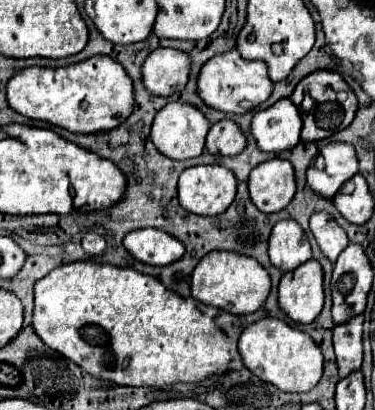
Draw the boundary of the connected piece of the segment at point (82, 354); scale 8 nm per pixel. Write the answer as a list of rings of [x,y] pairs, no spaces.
[[[74,261],[56,267],[34,285],[34,331],[54,351],[78,363],[86,373],[130,387],[168,387],[180,381],[196,383],[228,369],[230,351],[226,335],[206,317],[194,301],[186,301],[166,289],[158,279],[130,267]]]

